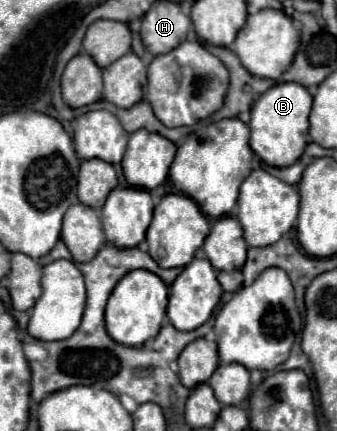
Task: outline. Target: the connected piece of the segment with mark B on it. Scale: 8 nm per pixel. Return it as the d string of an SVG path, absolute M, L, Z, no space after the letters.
M279 82L271 86L267 92L251 108L251 148L255 154L269 166L283 168L291 166L299 160L301 152L309 142L309 112L313 106L313 98L307 88L293 82Z

